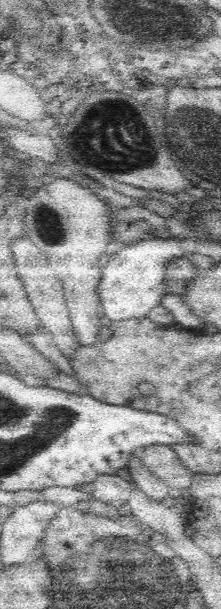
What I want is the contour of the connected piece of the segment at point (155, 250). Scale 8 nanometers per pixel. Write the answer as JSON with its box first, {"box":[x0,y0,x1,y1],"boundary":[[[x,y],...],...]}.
{"box":[98,239,184,323],"boundary":[[[182,239],[142,240],[129,246],[122,245],[114,255],[105,258],[98,285],[102,316],[112,323],[144,319],[152,309],[160,305],[163,295],[167,294],[164,265],[172,257],[184,257]]]}

